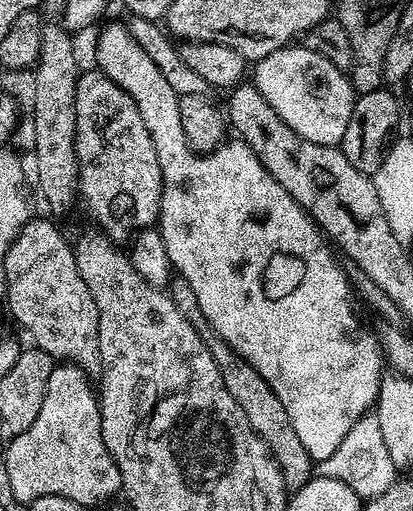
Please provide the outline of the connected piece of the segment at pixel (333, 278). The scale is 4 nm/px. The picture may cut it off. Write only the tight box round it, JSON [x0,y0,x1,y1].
[94,24,384,459]

